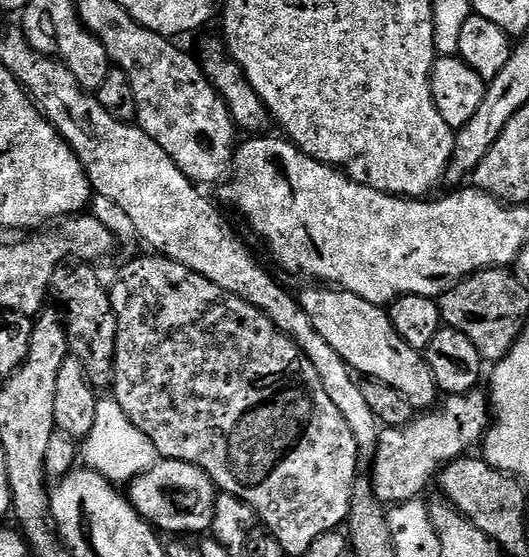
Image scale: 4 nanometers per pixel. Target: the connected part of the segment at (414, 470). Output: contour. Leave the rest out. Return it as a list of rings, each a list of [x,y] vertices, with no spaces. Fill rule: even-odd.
[[[482,390],[470,391],[462,395],[447,395],[441,401],[437,410],[426,410],[415,415],[414,419],[406,425],[405,429],[383,427],[380,434],[380,442],[375,450],[372,463],[374,469],[368,472],[371,488],[375,497],[382,505],[393,506],[403,504],[409,500],[419,499],[426,487],[431,487],[435,476],[442,471],[443,467],[451,464],[459,456],[465,456],[473,446],[481,445],[487,428],[492,423],[492,409],[487,393]]]

